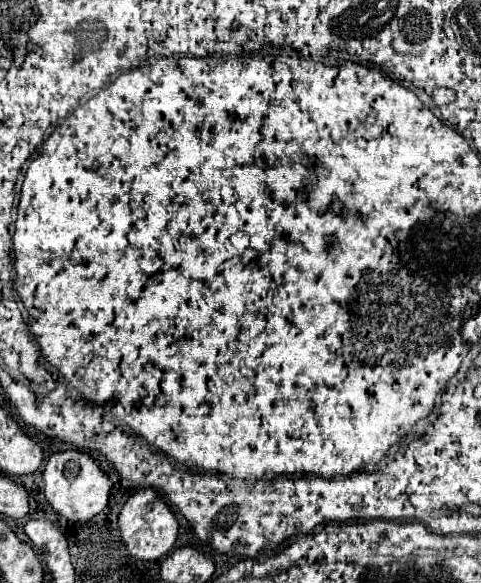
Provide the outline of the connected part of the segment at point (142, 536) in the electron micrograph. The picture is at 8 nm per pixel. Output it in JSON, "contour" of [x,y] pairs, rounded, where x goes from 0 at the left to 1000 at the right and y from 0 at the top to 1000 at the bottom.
{"contour":[[[293,837],[252,871],[247,909],[252,909],[252,923],[256,923],[268,950],[281,961],[310,964],[310,961],[326,961],[326,957],[343,954],[364,937],[372,899],[368,899],[360,878],[351,875],[351,868],[326,851],[326,844],[318,837]]]}

